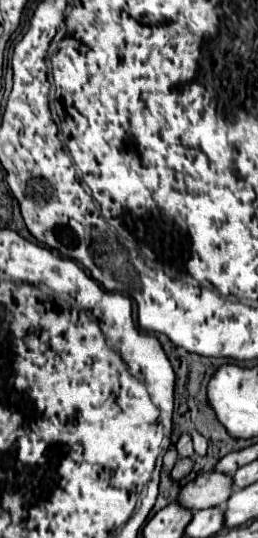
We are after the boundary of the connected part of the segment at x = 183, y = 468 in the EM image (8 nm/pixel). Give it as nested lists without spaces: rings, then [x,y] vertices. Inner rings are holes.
[[[180,458],[180,460],[176,462],[176,466],[172,468],[172,472],[170,472],[170,478],[172,478],[172,480],[182,480],[186,474],[190,474],[192,464],[194,464],[192,458]]]

